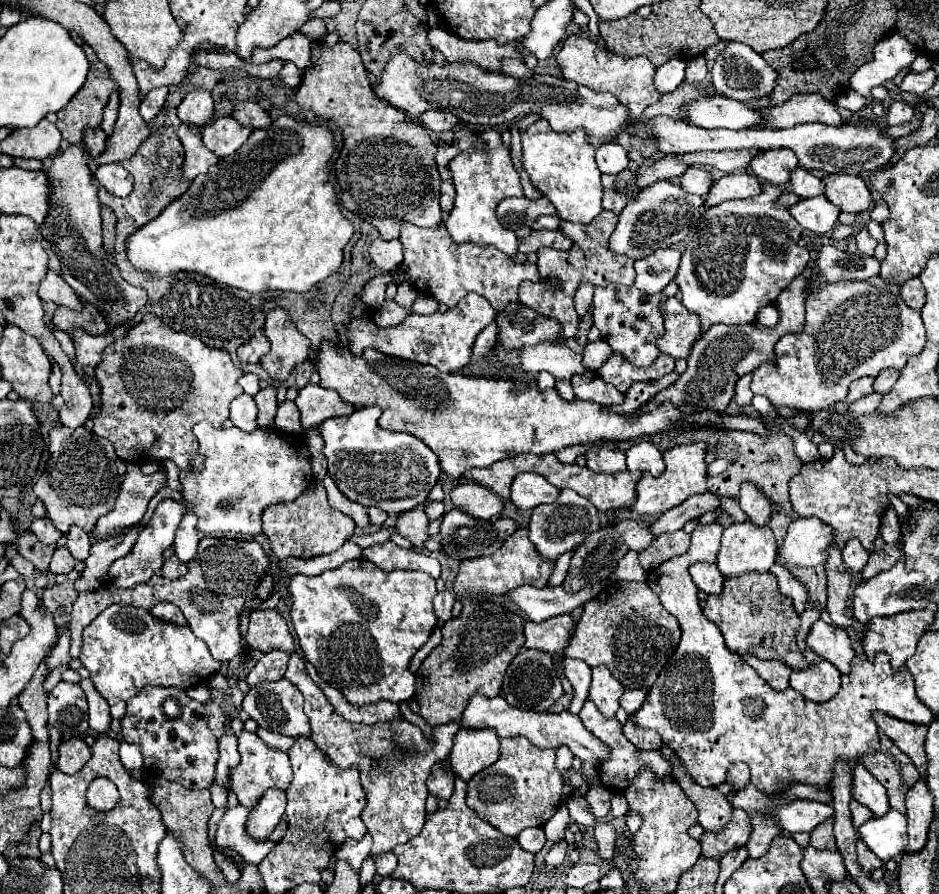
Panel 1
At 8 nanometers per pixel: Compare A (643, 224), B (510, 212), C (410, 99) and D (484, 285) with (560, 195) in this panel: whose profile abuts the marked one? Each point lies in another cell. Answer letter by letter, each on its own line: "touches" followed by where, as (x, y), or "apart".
A: apart
B: touches (550, 203)
C: touches (569, 132)
D: apart

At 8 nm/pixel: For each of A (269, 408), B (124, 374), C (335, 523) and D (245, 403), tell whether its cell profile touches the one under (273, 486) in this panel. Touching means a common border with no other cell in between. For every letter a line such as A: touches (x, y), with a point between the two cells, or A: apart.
A: touches (265, 428)
B: touches (198, 444)
C: touches (281, 502)
D: touches (244, 429)

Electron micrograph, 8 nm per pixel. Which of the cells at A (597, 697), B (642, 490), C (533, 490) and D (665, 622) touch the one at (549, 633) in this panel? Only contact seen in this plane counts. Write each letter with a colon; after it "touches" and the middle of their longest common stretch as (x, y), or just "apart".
A: apart
B: apart
C: apart
D: touches (568, 641)

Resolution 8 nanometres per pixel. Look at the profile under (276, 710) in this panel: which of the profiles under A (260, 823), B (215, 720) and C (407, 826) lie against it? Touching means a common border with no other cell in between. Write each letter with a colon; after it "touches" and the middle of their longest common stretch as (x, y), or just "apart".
A: apart
B: apart
C: touches (303, 702)

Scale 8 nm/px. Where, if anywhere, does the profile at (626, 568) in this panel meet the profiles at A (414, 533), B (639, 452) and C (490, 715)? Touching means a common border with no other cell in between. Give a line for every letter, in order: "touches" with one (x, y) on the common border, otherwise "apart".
A: apart
B: apart
C: apart

